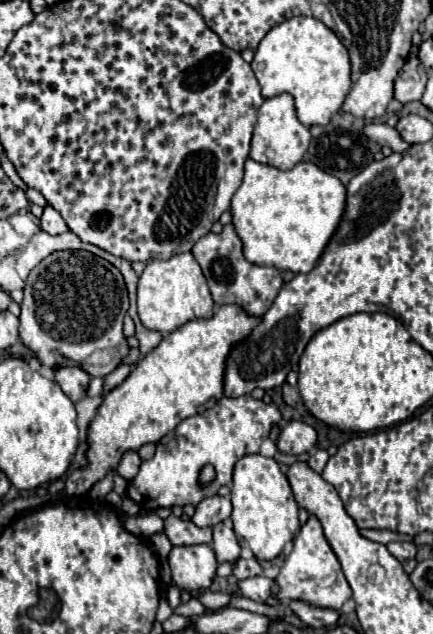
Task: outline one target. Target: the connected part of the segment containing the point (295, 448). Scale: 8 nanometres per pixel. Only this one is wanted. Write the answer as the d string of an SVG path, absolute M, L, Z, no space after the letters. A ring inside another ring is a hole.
M292 420L280 428L276 446L282 454L302 454L310 452L316 444L316 432L304 422Z

